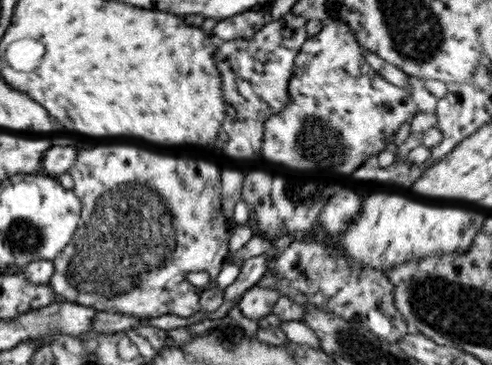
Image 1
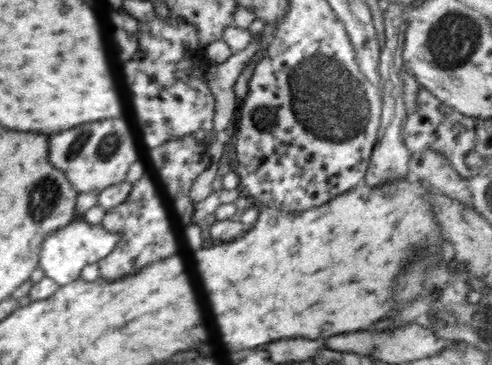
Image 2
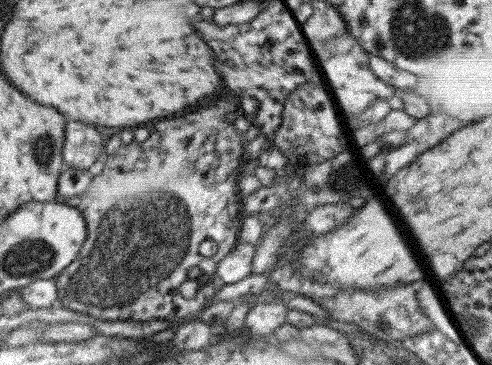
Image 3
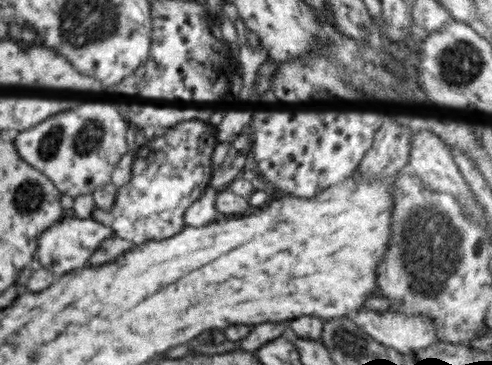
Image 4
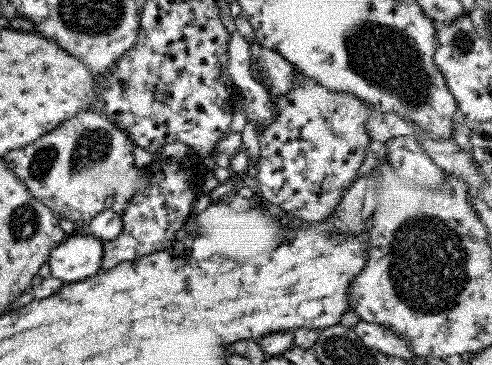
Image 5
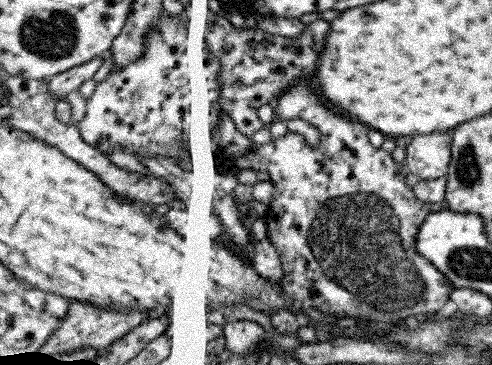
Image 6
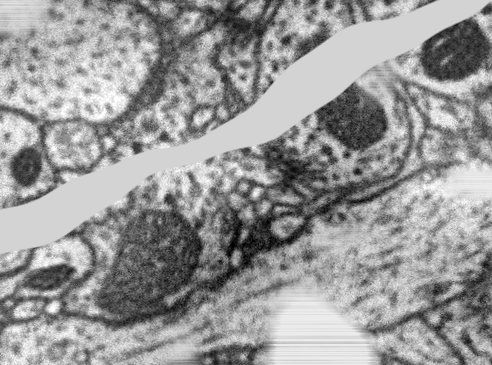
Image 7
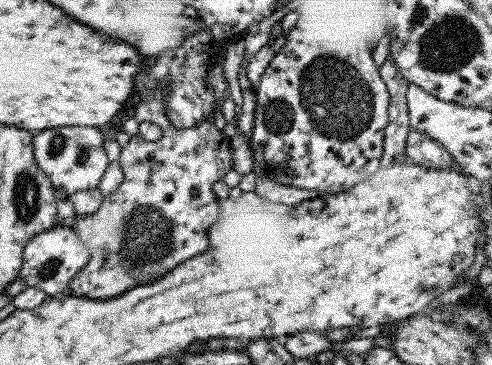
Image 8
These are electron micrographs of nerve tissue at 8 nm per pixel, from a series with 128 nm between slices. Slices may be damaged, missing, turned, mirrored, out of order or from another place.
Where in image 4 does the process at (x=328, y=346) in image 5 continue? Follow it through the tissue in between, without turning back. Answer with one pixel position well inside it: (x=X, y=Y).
(x=351, y=350)

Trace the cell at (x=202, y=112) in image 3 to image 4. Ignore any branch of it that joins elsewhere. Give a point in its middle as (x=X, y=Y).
(x=169, y=174)

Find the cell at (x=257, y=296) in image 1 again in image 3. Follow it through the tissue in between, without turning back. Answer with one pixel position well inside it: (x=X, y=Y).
(x=262, y=321)

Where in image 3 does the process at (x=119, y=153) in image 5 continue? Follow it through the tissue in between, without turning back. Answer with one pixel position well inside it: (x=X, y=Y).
(x=83, y=146)

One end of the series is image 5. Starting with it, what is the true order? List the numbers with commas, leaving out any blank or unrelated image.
5, 4, 2, 8, 7, 6, 3, 1

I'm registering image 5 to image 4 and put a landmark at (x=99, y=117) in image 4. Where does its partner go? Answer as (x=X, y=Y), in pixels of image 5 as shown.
(x=98, y=135)

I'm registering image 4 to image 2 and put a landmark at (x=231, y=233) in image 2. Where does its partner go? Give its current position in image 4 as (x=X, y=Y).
(x=252, y=208)

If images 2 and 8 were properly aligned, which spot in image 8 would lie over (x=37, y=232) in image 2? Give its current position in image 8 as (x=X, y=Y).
(x=24, y=243)

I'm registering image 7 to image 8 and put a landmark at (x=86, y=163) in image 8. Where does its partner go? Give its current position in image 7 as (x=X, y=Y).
(x=84, y=154)

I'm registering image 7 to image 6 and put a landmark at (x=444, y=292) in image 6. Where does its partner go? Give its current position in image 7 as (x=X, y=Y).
(x=60, y=301)

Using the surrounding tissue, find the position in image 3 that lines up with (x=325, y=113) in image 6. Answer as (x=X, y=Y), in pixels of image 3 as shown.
(x=195, y=105)

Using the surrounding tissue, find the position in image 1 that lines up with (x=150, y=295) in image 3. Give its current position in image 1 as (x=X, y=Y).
(x=148, y=292)

